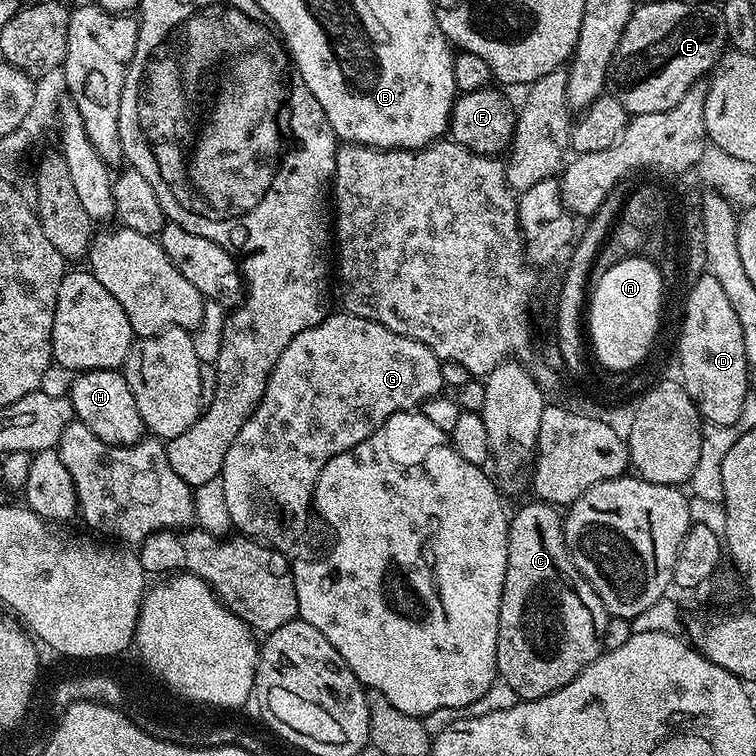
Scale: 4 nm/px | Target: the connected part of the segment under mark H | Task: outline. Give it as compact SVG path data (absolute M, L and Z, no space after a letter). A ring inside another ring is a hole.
M114 368L90 370L79 373L73 380L76 381L72 384L70 399L75 419L94 430L94 434L98 434L102 442L130 446L145 439L142 414L138 414L138 402L134 402L134 394L130 394L128 377L123 371Z

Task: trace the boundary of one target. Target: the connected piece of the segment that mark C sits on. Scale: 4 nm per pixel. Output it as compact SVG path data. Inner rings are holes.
M524 504L508 521L508 553L506 582L502 586L502 602L498 610L498 654L496 671L520 700L537 700L562 690L583 668L590 666L605 651L604 635L609 614L602 598L581 576L568 553L564 537L564 517L554 504Z

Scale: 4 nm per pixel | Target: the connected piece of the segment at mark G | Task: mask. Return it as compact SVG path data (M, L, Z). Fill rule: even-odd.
M329 314L318 326L314 326L310 330L302 330L302 334L298 334L298 338L294 338L294 342L290 342L290 346L286 346L286 350L282 350L282 358L278 358L278 362L270 374L266 394L262 394L262 402L258 402L258 406L252 417L246 422L246 426L242 426L242 430L238 430L238 438L234 438L230 450L226 450L226 462L222 462L222 470L218 477L222 482L222 491L226 494L226 510L230 510L230 522L233 529L239 535L246 536L248 539L272 549L277 554L289 554L288 552L294 551L299 546L300 535L308 528L308 512L310 516L310 509L313 507L316 494L316 483L326 462L330 462L330 458L358 446L358 442L366 442L366 438L370 438L370 434L374 434L374 430L378 430L382 426L382 422L386 422L386 418L399 412L419 409L423 400L438 395L444 388L440 369L442 361L426 346L422 346L422 342L414 342L414 338L394 334L394 330L386 330L386 326L373 320L347 314L339 315ZM256 495L260 495L260 500L252 500L252 496Z

